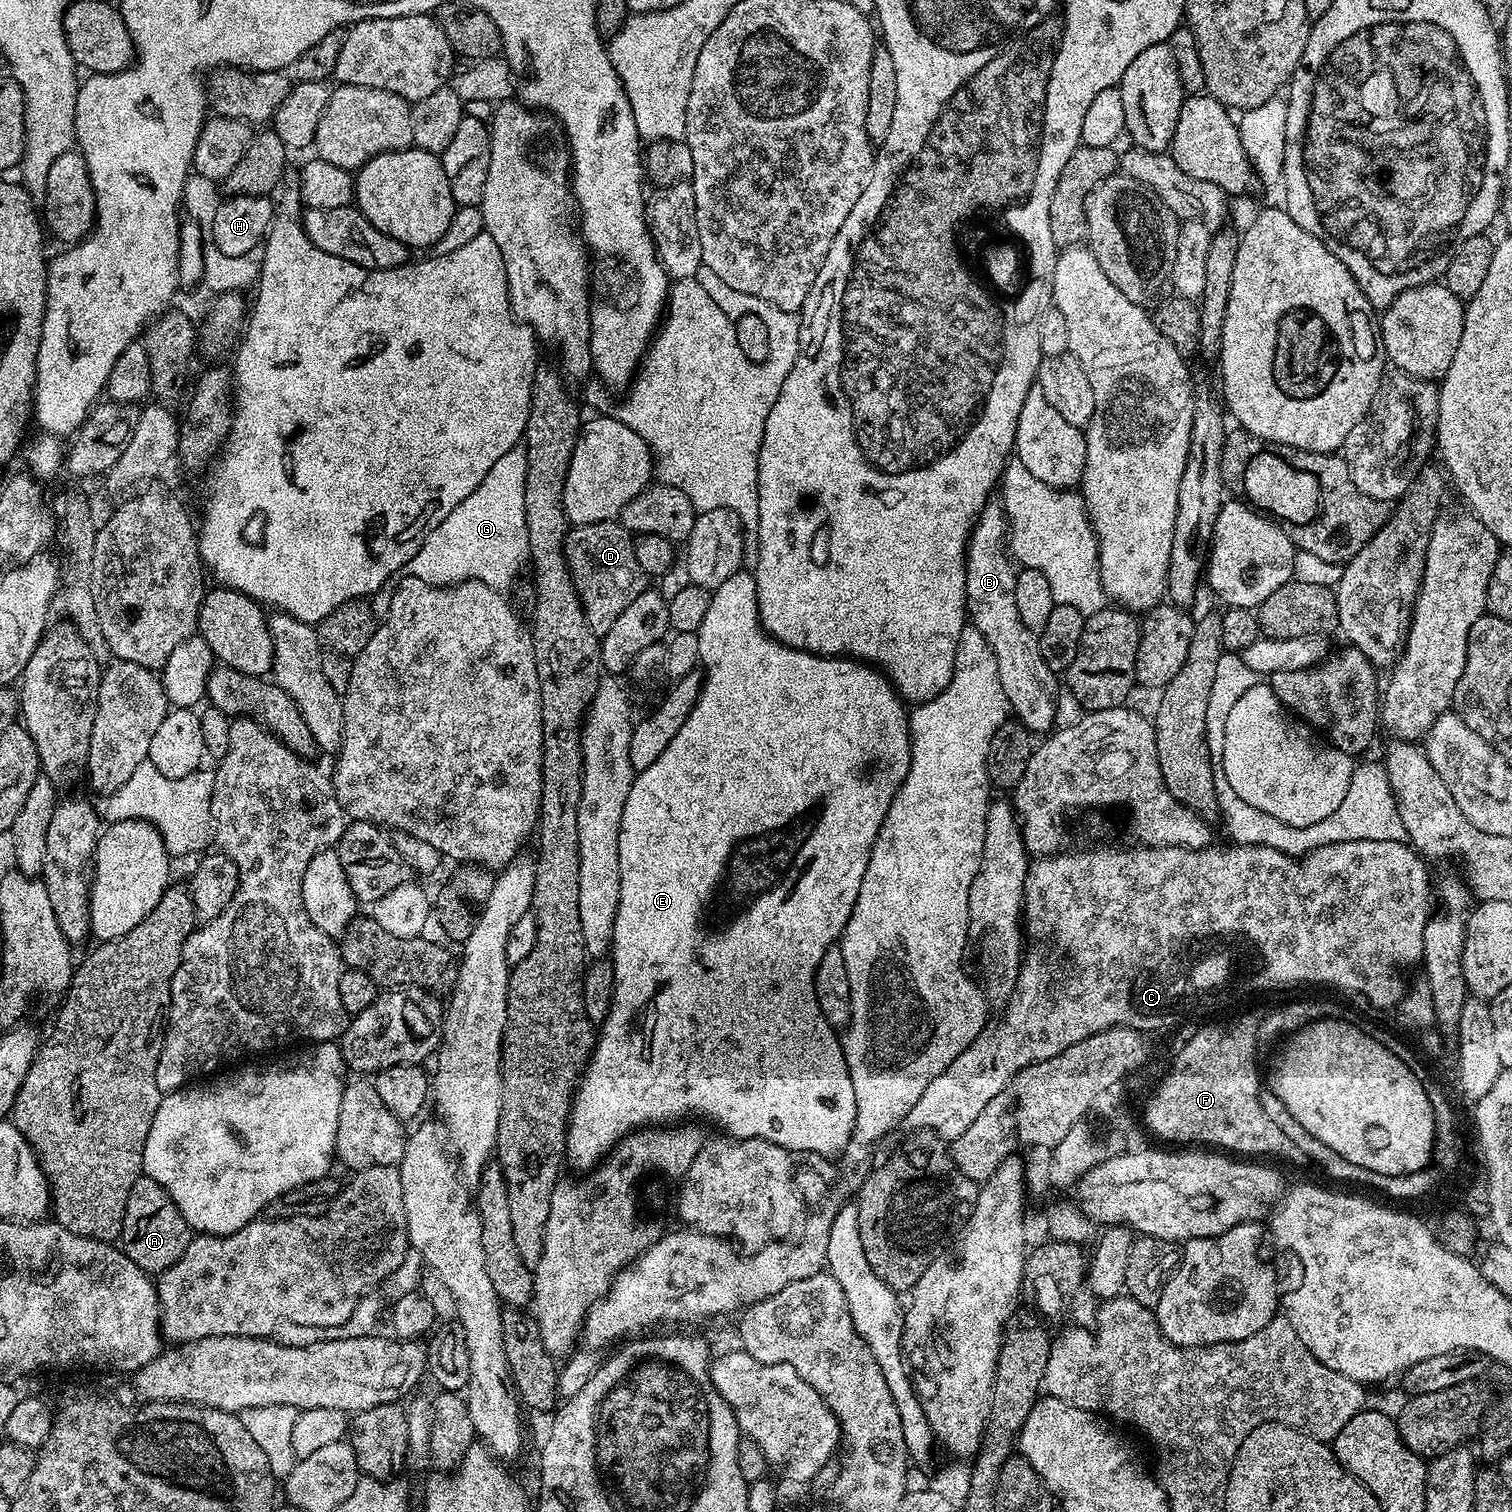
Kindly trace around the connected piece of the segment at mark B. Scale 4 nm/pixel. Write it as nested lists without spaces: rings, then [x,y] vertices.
[[[990,502],[980,512],[980,517],[976,519],[976,525],[972,528],[972,535],[968,538],[968,553],[964,556],[964,565],[966,566],[966,598],[968,606],[966,609],[967,619],[974,625],[982,634],[982,638],[986,638],[986,642],[990,646],[990,650],[994,650],[994,658],[998,662],[998,678],[1002,678],[1002,690],[1006,690],[1006,698],[1008,699],[1008,707],[1014,713],[1015,719],[1019,721],[1028,731],[1037,734],[1036,732],[1049,733],[1055,725],[1056,720],[1056,680],[1057,673],[1050,670],[1050,666],[1046,666],[1046,658],[1042,658],[1042,650],[1037,633],[1026,630],[1022,618],[1018,615],[1018,602],[1014,602],[1014,590],[1016,589],[1016,573],[1017,565],[1014,563],[1013,557],[1010,555],[1010,549],[1006,543],[1008,539],[1008,518],[1004,514],[1003,507],[999,503]]]

